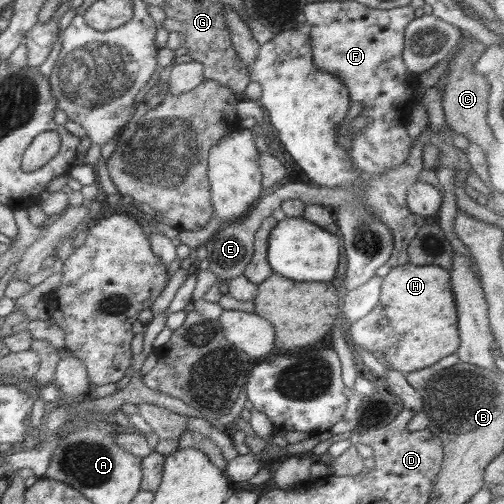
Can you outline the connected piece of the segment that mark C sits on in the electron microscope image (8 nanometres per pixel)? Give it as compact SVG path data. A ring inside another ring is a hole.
M468 39L452 57L447 66L446 85L443 89L443 111L447 125L455 133L463 134L471 142L481 146L487 153L495 142L495 136L491 126L487 123L487 110L489 108L489 94L491 84L483 74L475 71L476 63L481 59L486 44L477 39Z

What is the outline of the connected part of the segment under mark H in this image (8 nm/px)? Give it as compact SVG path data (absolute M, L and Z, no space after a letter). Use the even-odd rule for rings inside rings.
M408 262L391 267L383 278L380 302L358 323L351 324L347 332L352 336L352 344L374 352L376 358L384 354L384 365L404 374L430 367L444 356L456 353L461 340L449 270L433 264L418 266ZM380 318L388 318L388 323L378 326Z

